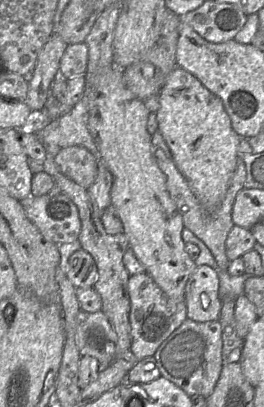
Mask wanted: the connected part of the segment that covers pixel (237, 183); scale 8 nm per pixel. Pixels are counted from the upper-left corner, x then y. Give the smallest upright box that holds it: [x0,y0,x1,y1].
[152,130,246,270]

